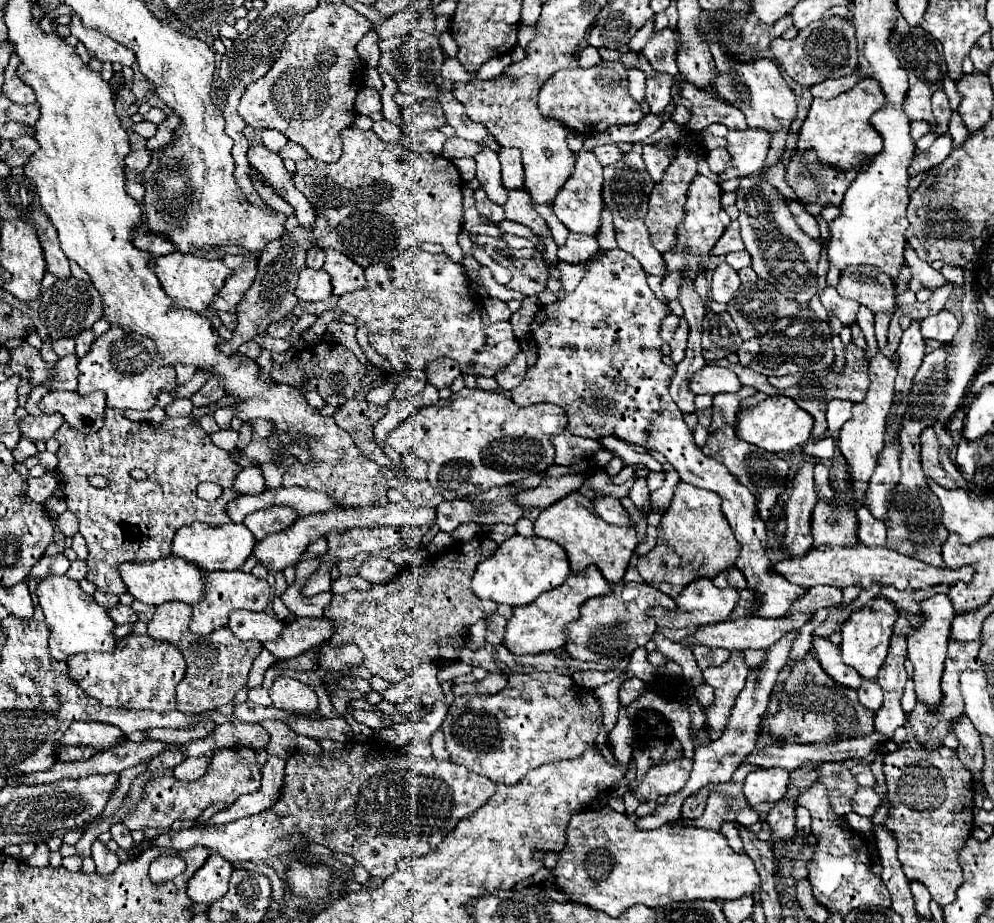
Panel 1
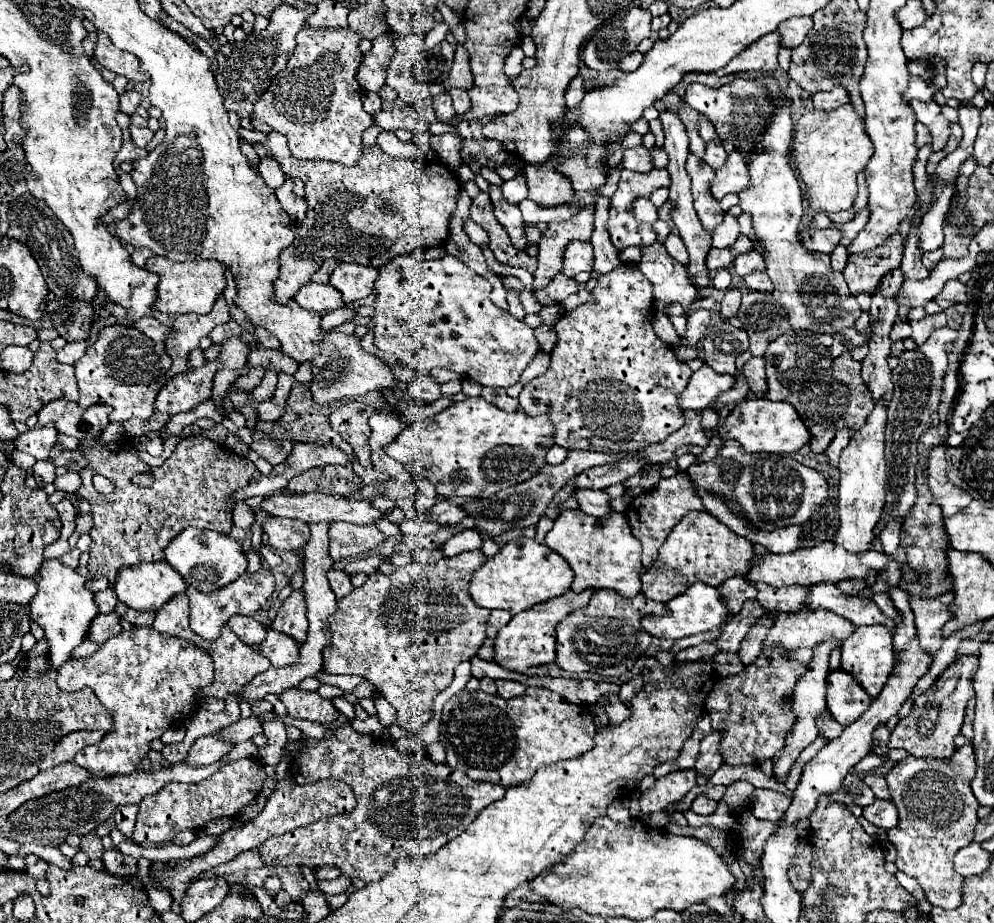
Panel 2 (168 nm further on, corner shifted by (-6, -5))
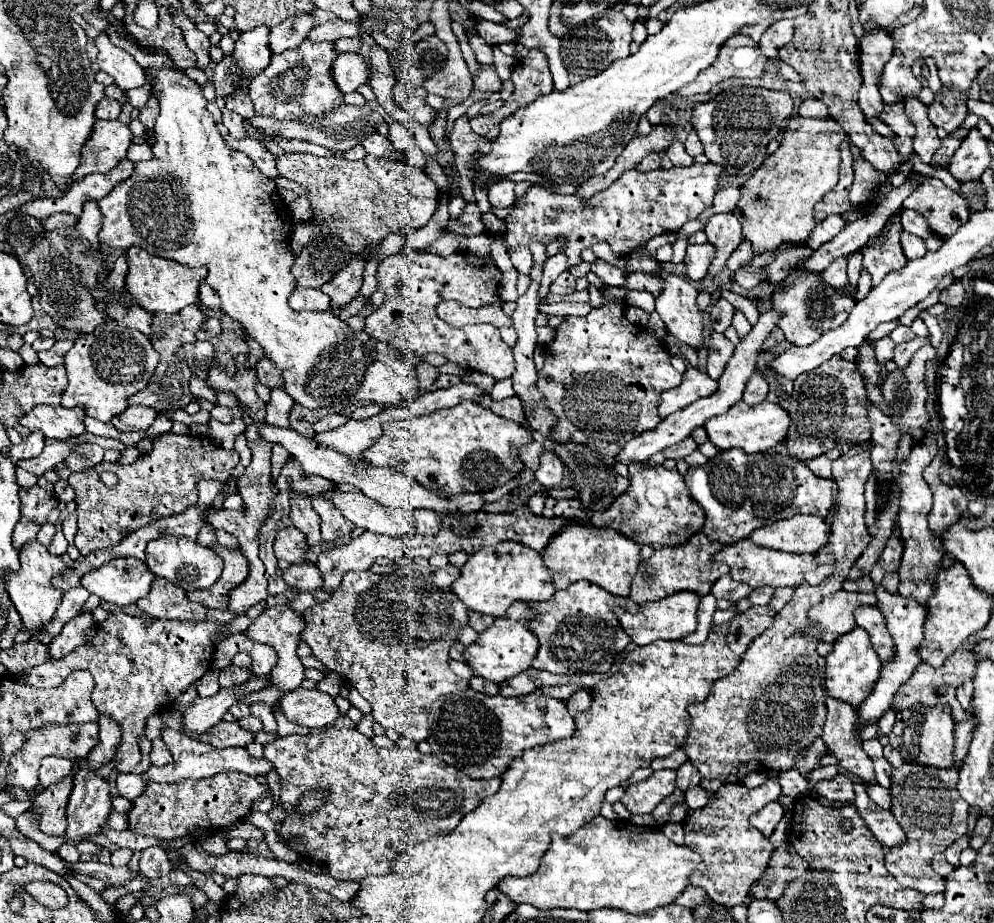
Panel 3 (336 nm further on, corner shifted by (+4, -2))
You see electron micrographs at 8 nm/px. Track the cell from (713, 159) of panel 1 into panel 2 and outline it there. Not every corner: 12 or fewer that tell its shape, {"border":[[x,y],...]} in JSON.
{"border":[[719,141],[705,143],[703,159],[713,169],[727,161],[727,153]]}

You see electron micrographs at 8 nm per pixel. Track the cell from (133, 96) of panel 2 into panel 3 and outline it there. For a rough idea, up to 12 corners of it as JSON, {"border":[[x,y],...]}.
{"border":[[103,98],[97,104],[97,118],[117,118],[121,102]]}

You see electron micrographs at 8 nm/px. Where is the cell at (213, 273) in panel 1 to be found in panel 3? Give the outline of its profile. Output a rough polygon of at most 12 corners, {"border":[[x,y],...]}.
{"border":[[129,248],[127,292],[155,314],[199,302],[207,268]]}

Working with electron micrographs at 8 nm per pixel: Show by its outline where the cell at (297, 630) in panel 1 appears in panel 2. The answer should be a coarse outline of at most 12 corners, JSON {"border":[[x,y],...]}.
{"border":[[273,629],[251,649],[273,667],[299,659],[299,643]]}

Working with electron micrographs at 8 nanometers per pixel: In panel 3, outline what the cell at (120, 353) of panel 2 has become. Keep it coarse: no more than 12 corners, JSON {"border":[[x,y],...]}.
{"border":[[109,318],[65,354],[61,404],[109,422],[149,384],[147,336]]}

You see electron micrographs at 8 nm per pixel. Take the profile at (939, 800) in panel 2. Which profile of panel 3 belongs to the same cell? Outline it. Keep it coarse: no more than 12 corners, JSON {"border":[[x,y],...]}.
{"border":[[973,720],[955,724],[949,768],[903,762],[891,812],[905,842],[885,868],[927,894],[921,868],[967,832],[957,792]]}

